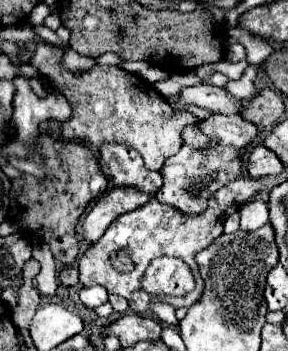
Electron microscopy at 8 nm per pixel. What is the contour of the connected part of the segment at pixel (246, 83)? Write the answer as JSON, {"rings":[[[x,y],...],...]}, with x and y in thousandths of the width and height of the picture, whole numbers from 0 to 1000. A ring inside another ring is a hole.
{"rings":[[[906,179],[906,185],[865,185],[865,191],[851,197],[851,208],[837,214],[837,222],[823,225],[823,231],[799,228],[788,242],[781,242],[781,254],[788,254],[802,271],[816,271],[816,282],[830,282],[830,288],[872,282],[892,262],[882,245],[882,228],[899,202],[920,202],[920,179]]]}

